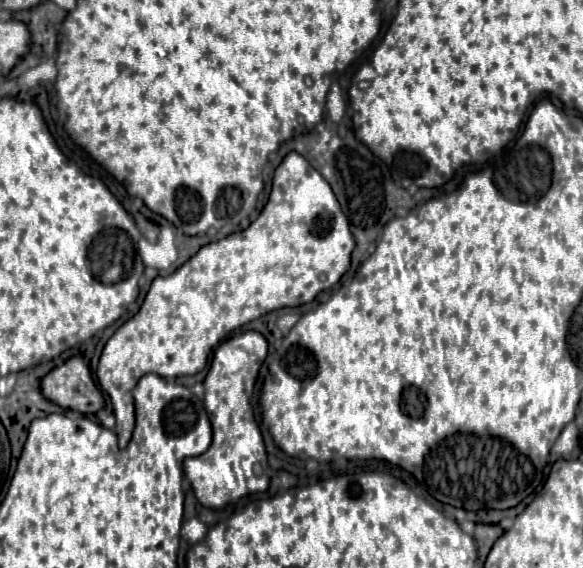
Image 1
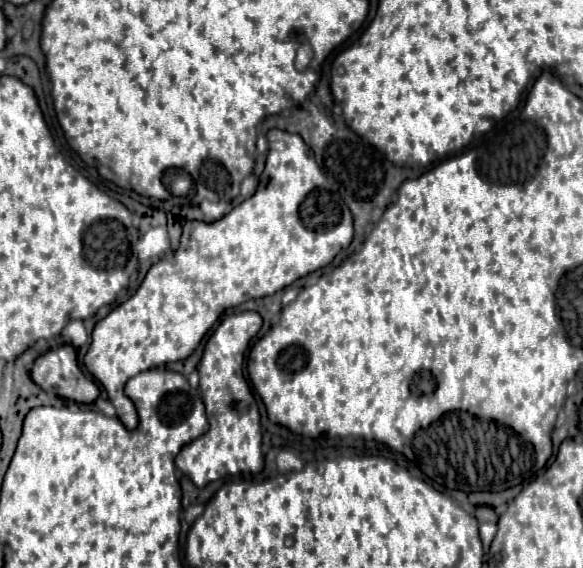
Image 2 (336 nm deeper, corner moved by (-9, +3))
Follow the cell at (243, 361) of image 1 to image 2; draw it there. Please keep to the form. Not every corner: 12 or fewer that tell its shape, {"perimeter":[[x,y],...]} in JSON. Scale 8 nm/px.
{"perimeter":[[227,315],[199,387],[209,431],[175,465],[197,485],[263,469],[243,357],[263,319]]}

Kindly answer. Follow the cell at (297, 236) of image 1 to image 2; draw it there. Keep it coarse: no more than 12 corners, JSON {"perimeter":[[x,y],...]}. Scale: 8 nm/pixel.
{"perimeter":[[271,129],[255,195],[93,329],[119,421],[141,371],[187,359],[227,309],[327,267],[353,215],[303,139]]}

